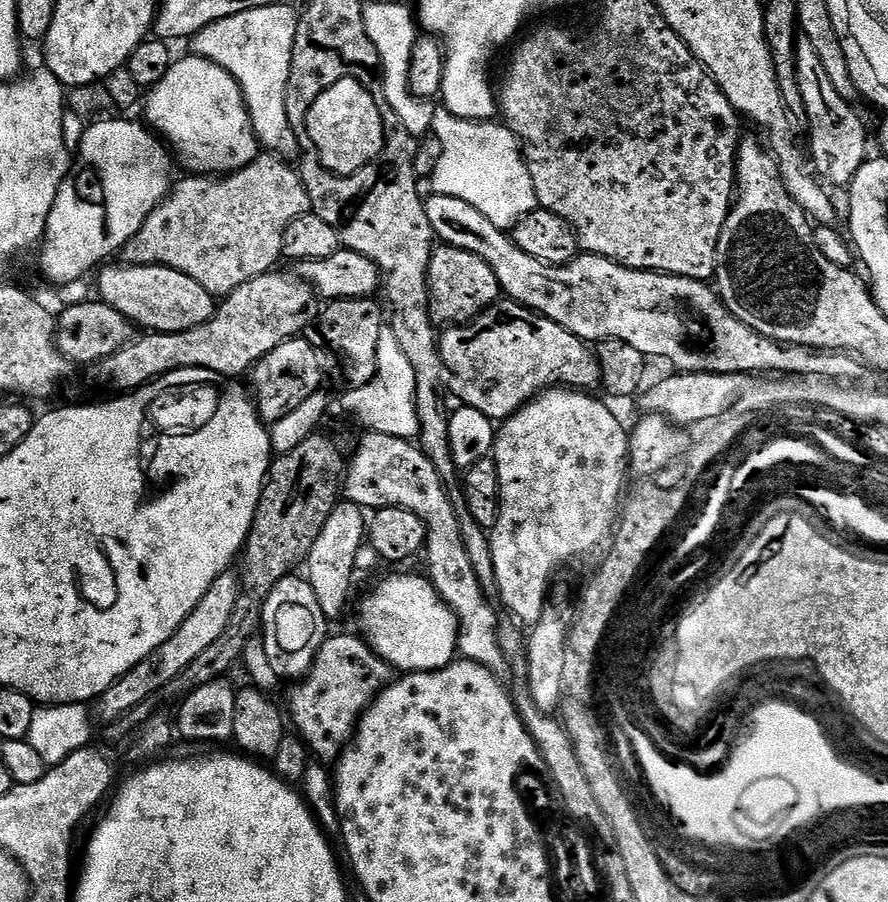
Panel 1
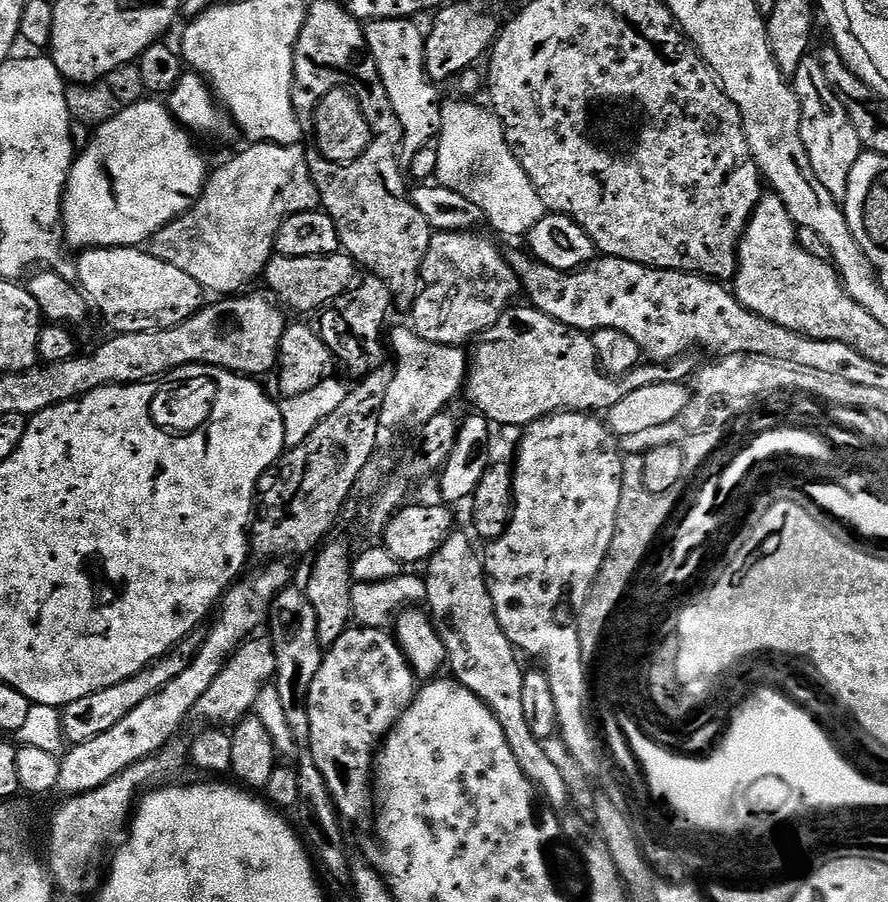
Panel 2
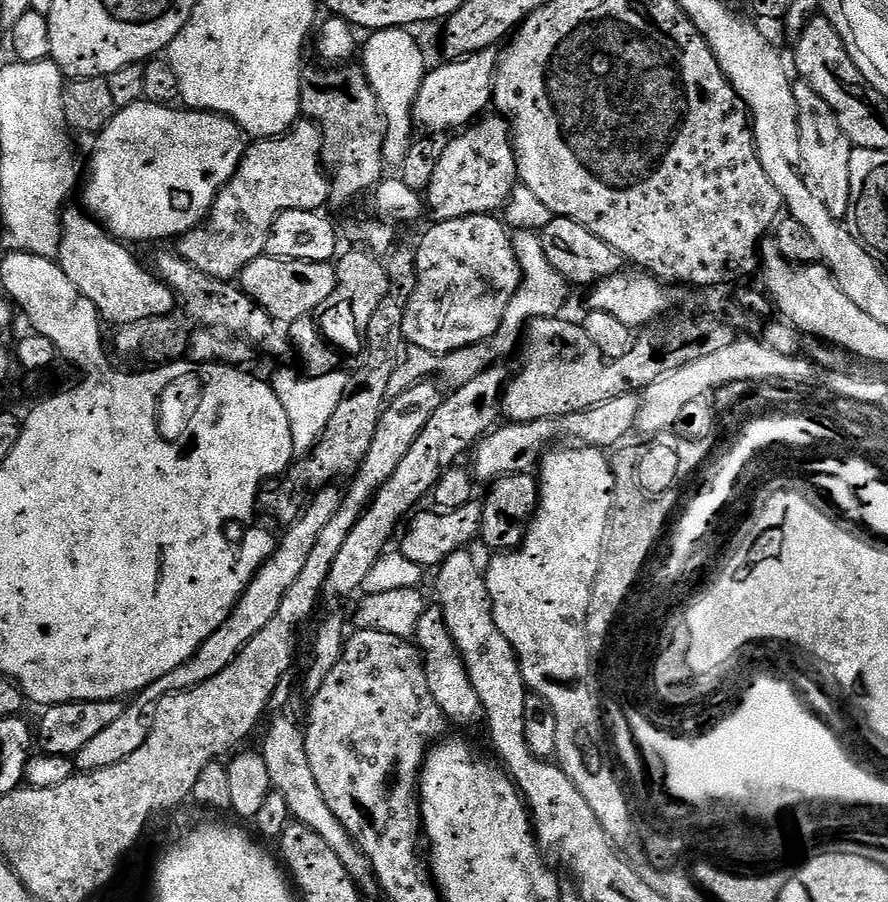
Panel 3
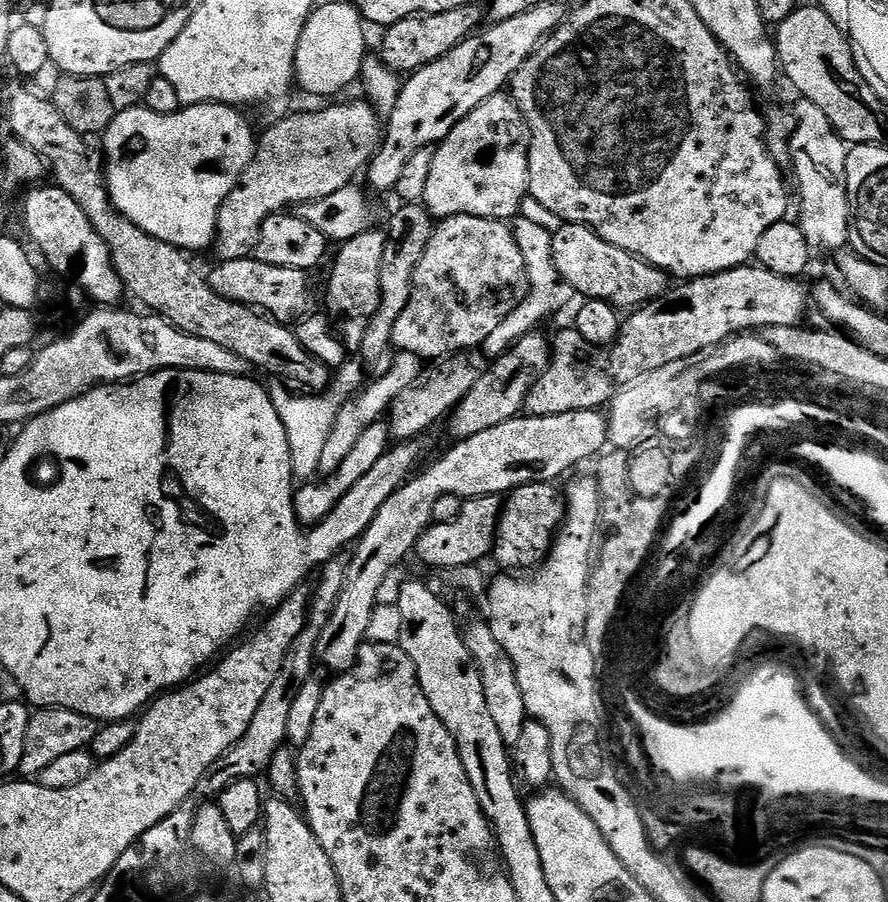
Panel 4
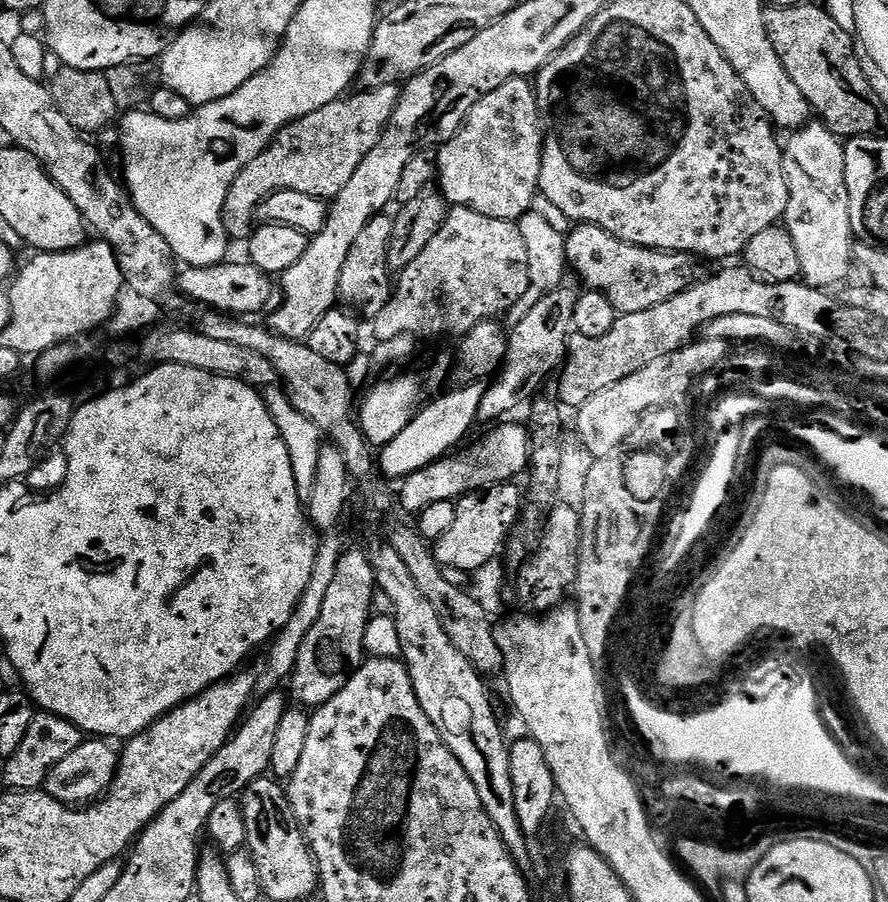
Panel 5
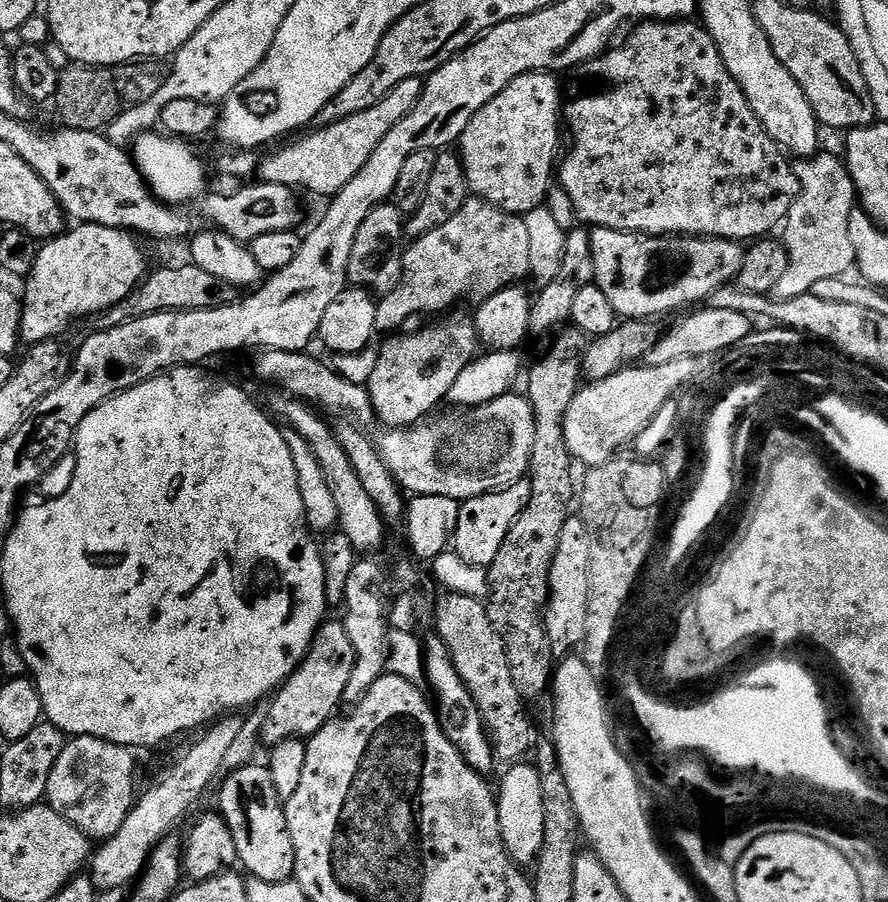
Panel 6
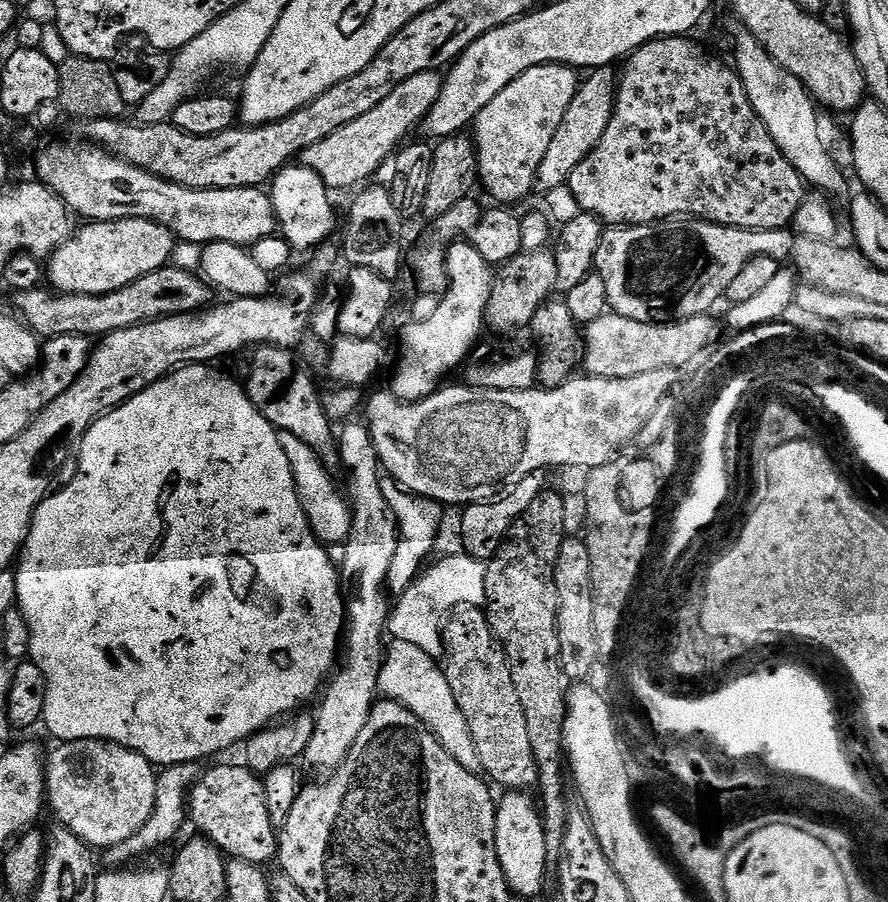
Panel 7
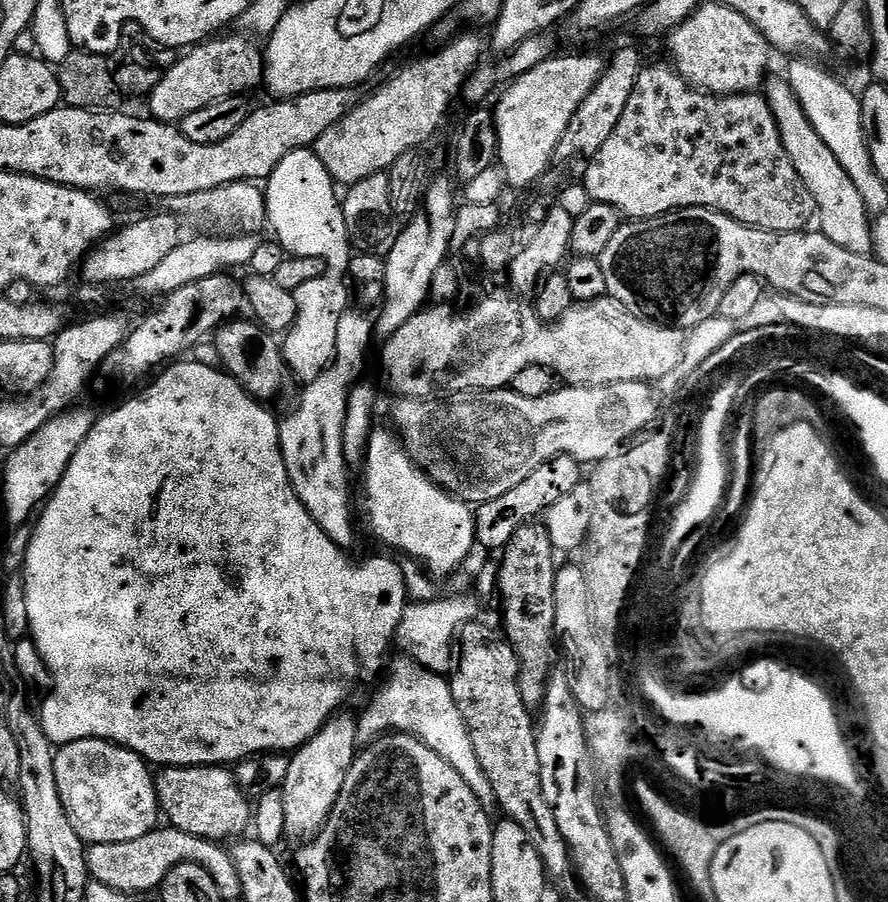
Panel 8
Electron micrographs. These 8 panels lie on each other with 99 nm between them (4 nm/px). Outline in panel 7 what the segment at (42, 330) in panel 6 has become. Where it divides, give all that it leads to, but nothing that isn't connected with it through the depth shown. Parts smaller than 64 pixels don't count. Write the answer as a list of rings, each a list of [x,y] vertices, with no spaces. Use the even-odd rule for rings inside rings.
[[[126,219],[126,220],[116,220],[114,223],[102,223],[100,221],[93,221],[83,225],[82,230],[77,229],[69,240],[62,245],[62,247],[56,249],[55,252],[49,257],[46,266],[46,278],[52,282],[51,287],[57,292],[65,292],[70,296],[88,294],[90,296],[105,296],[110,294],[114,290],[122,290],[122,286],[130,286],[130,282],[137,281],[140,277],[145,277],[146,274],[153,273],[154,270],[165,267],[170,261],[172,253],[174,252],[174,247],[176,245],[175,236],[168,228],[162,227],[161,224],[152,223],[148,219]]]

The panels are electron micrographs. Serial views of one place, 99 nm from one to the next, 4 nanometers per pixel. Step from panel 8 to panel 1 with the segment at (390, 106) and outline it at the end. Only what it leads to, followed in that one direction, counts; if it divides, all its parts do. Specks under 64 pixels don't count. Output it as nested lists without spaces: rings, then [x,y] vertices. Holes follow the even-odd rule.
[[[271,154],[257,155],[256,160],[250,162],[246,167],[238,169],[237,172],[221,175],[219,178],[203,174],[188,174],[183,178],[185,180],[178,181],[179,179],[177,179],[171,185],[168,195],[164,197],[161,204],[145,218],[142,230],[138,230],[138,234],[134,234],[134,238],[130,238],[130,242],[126,242],[126,246],[120,249],[118,256],[126,264],[166,266],[167,268],[178,270],[182,274],[190,274],[190,278],[194,278],[194,282],[202,282],[202,286],[206,286],[208,293],[217,298],[228,296],[234,290],[242,287],[246,282],[250,282],[262,274],[273,271],[279,265],[276,263],[281,263],[284,255],[282,238],[286,238],[286,226],[290,226],[290,222],[294,222],[299,216],[309,215],[312,206],[299,171],[289,161],[281,160],[280,157]]]

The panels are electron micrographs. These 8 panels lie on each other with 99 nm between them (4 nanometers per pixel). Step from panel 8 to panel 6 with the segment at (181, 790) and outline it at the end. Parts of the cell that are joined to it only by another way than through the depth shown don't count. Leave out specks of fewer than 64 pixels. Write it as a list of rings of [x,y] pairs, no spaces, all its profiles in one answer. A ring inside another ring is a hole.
[[[252,764],[249,768],[229,771],[220,788],[219,815],[223,816],[236,847],[235,859],[249,877],[262,882],[282,882],[293,875],[292,843],[286,826],[286,814],[280,796],[274,790],[267,767]]]

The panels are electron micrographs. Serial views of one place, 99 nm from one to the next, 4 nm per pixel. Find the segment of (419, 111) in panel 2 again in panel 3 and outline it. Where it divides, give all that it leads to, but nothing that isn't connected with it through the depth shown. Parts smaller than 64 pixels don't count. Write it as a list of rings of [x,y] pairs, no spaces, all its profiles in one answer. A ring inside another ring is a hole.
[[[382,28],[371,33],[368,41],[363,41],[362,67],[374,94],[378,98],[380,108],[384,111],[384,121],[387,122],[382,154],[384,166],[389,173],[398,174],[402,164],[406,162],[408,149],[414,143],[414,109],[416,95],[426,75],[424,68],[424,52],[420,44],[411,36],[408,28]]]

